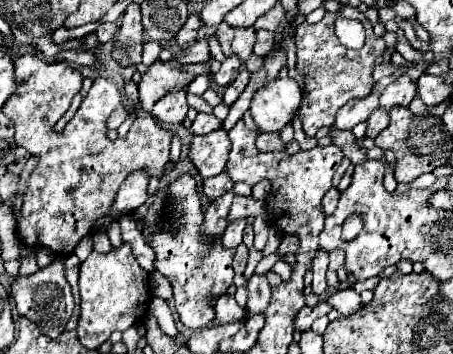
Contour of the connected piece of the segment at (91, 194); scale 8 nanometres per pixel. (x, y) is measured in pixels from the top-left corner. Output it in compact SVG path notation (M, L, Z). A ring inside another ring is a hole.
M96 79L88 95L82 99L76 115L68 121L64 133L54 133L48 141L48 149L42 151L42 147L36 147L34 137L30 141L30 155L38 157L36 169L30 173L26 189L22 193L22 217L18 219L18 239L24 247L40 249L40 245L56 255L70 255L76 245L86 237L94 233L94 221L98 221L104 215L112 215L112 203L118 193L120 183L134 171L146 169L150 177L164 177L166 163L170 161L170 143L172 143L172 131L166 131L152 115L137 117L125 138L110 140L106 137L106 119L114 107L120 105L120 91L114 83L108 79Z

